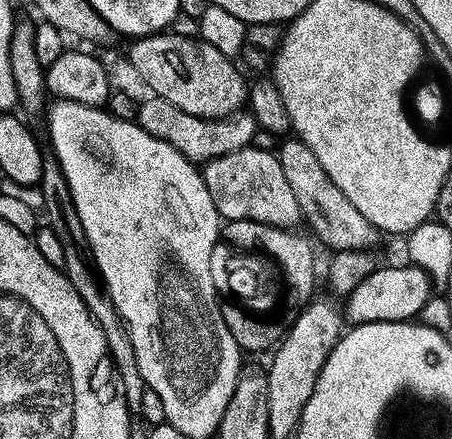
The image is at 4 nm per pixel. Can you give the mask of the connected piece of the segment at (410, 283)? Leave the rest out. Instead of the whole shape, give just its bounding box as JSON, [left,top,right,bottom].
[346,262,433,325]

